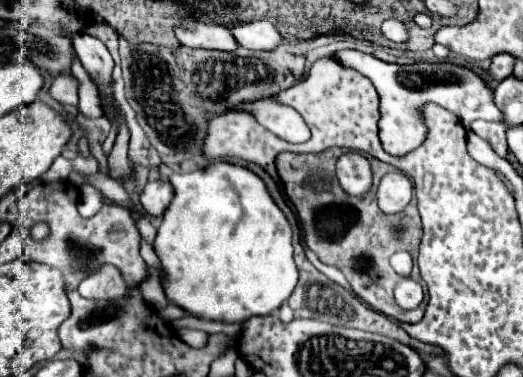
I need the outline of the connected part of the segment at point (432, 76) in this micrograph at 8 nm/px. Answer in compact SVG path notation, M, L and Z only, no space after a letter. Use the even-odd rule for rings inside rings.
M352 49L336 51L332 57L340 59L340 63L352 67L354 71L360 71L364 77L368 77L374 83L380 95L380 123L378 123L380 141L390 155L406 155L426 139L428 128L420 112L426 101L434 101L444 109L448 109L450 113L454 113L464 123L464 127L468 127L476 119L504 123L502 111L496 107L496 103L492 103L494 89L484 81L482 75L478 75L476 71L464 65L456 65L448 61L396 65Z

